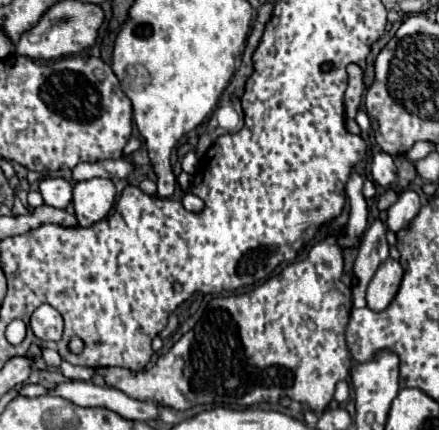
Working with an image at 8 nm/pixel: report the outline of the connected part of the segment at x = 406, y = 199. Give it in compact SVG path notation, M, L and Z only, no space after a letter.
M404 191L398 201L388 209L388 229L394 233L400 231L404 225L408 225L420 209L420 199L414 191Z

